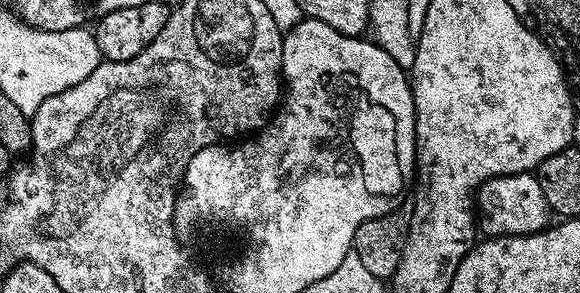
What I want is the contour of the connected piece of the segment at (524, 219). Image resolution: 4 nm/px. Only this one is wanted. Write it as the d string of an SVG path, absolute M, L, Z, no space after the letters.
M531 172L511 173L505 177L491 177L479 185L474 194L474 209L478 214L478 229L484 232L485 238L490 237L524 237L528 233L539 233L549 224L550 210L546 197L539 187L539 179Z

